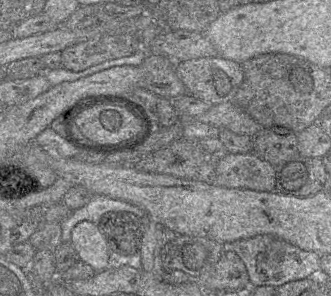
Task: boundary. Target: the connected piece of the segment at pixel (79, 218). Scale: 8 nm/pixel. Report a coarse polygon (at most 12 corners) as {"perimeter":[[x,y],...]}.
{"perimeter":[[93,194],[88,204],[60,223],[62,241],[71,241],[79,222],[98,224],[110,211],[149,214],[135,204]]}

